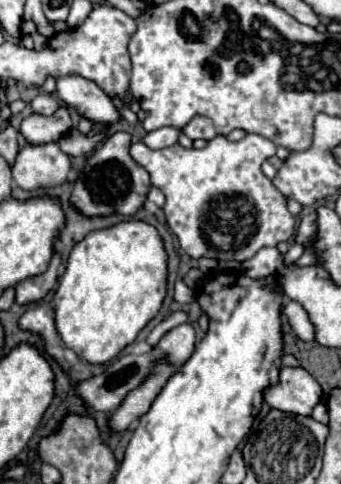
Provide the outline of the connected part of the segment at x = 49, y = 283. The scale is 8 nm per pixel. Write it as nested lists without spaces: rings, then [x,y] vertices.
[[[54,250],[52,262],[50,262],[50,266],[48,266],[48,270],[44,274],[38,274],[38,276],[32,276],[32,278],[26,278],[26,280],[18,282],[16,284],[16,302],[18,304],[40,302],[52,290],[52,286],[56,284],[60,262],[62,262],[60,252]]]

